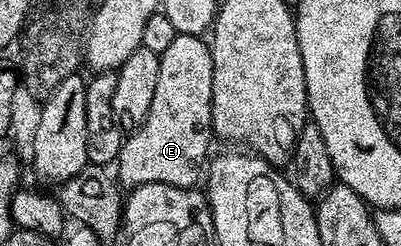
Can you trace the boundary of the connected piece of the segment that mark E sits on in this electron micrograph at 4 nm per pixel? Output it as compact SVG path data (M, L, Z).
M177 33L170 48L159 56L158 85L154 87L150 112L146 112L144 123L125 137L114 170L119 181L128 188L155 182L192 188L205 173L210 158L208 149L214 143L212 48L201 35Z

